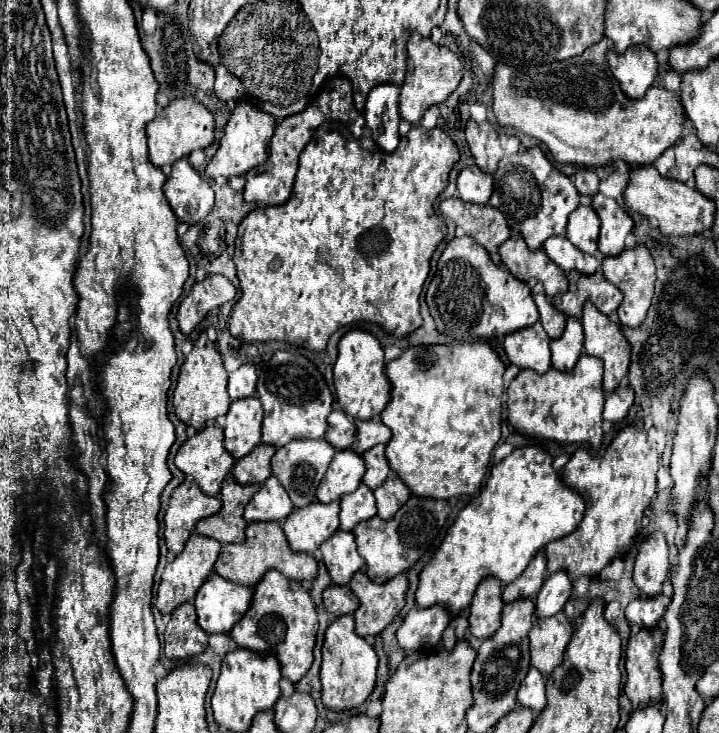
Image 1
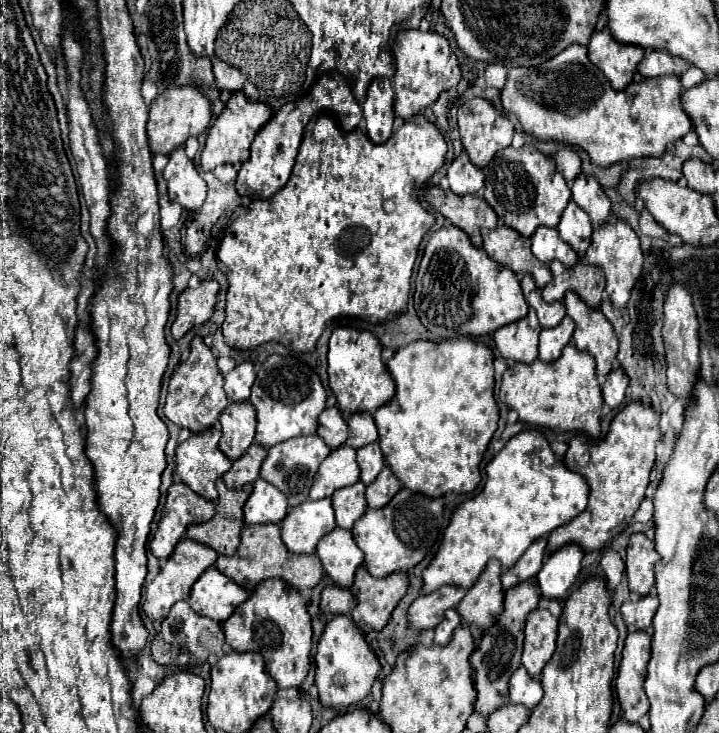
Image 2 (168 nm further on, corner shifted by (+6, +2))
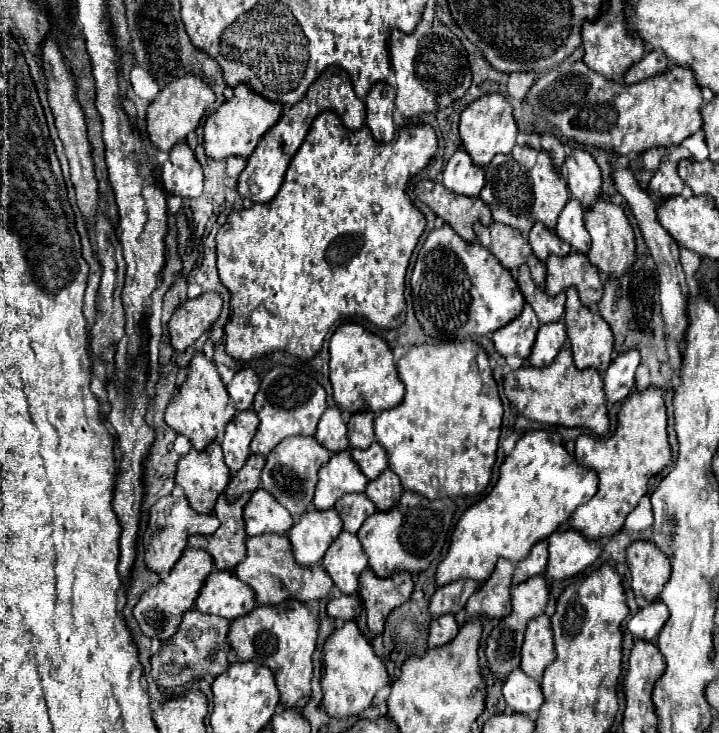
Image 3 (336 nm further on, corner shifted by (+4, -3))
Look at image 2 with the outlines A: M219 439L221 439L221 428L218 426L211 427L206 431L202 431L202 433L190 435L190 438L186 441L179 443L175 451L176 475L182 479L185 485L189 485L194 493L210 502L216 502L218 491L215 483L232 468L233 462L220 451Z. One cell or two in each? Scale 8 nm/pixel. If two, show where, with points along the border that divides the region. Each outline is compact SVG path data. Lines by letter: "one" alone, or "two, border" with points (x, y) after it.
A: one

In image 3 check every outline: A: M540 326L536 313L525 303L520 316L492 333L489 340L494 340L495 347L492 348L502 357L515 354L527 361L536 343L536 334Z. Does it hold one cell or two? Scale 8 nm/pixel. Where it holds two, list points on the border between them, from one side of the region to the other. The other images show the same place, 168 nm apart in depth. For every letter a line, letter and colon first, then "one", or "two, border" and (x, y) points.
A: one

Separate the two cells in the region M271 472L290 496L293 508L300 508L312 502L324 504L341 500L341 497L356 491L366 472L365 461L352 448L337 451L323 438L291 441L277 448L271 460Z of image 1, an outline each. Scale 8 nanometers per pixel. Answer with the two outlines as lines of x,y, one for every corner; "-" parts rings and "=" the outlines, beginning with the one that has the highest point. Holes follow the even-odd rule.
323,438
315,440
291,441
284,447
277,448
271,460
271,472
275,475
286,493
290,496
293,508
300,508
317,502
316,491
320,481
323,481
324,474
334,458
337,449
329,445
=
352,448
337,451
320,481
316,498
324,504
341,500
341,497
356,491
366,472
365,461

